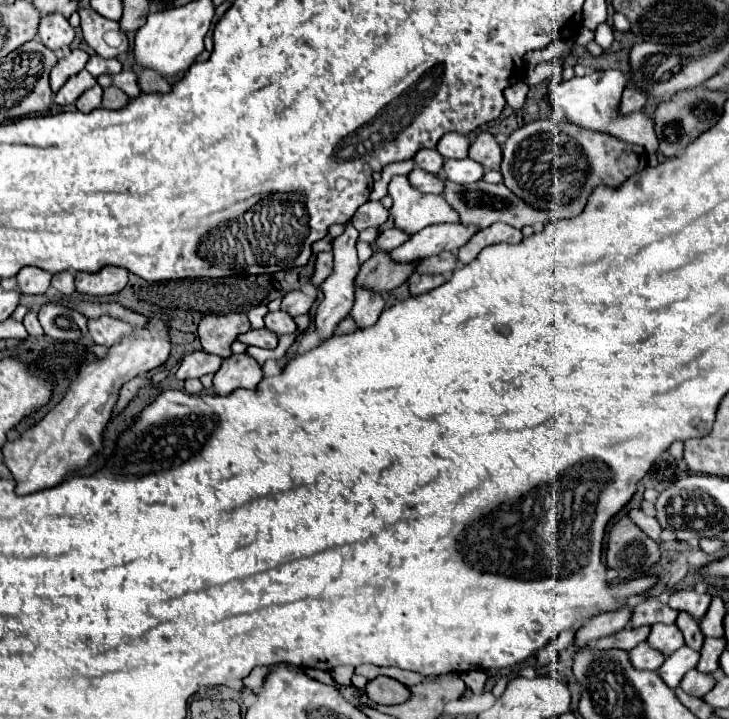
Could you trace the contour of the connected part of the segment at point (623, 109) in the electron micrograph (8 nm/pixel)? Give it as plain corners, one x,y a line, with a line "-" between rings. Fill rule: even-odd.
629,87
623,91
623,97
621,97
621,103
619,103
619,113
627,115
627,113
633,113
633,111
639,111
643,107
643,103
647,101
647,95

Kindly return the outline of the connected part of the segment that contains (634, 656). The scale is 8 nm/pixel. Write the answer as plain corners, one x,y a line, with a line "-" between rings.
639,643
635,649
629,651
629,661
635,669
647,669
647,671
655,671
661,667
661,663
665,661
655,649
651,649
647,643

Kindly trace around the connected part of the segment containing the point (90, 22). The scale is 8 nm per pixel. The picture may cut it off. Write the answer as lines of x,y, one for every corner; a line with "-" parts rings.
91,7
79,9
79,15
81,15
83,37
85,37
87,45
89,45
91,49
95,49
97,55
109,59
109,57
117,57
119,53
125,53
125,51
127,51
127,47
129,47
127,37
123,37
121,47
111,47
111,45
105,43
105,33
107,33
107,31
117,31
117,23
115,23
115,21
101,17
101,15
95,13

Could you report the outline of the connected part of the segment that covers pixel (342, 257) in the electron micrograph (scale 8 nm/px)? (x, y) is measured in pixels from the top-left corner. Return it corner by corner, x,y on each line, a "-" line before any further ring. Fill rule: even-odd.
347,223
347,225
345,225
345,231
343,231
339,237
333,239
335,273
329,275
329,277
323,281
321,289
323,289
323,293
325,293
325,299
321,301
321,305
317,307
317,313
315,313
315,329
317,329
317,333
319,333
319,337
321,337
323,341
329,339
329,337
333,337
335,327
339,325
339,321
343,321
343,319
349,315
351,305
353,305
353,301
355,301
355,297
353,297
353,295
355,295
353,281
355,281
355,277
357,277
357,273
359,273
359,261
357,261
357,249
355,249
357,235
359,235
359,231
357,231
351,223

